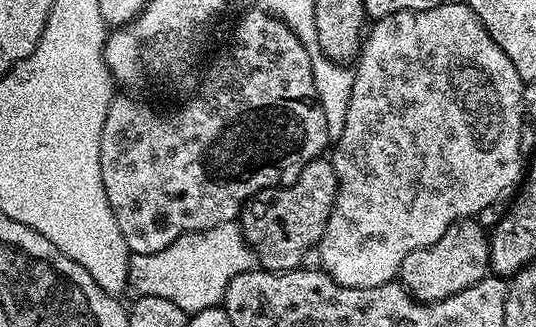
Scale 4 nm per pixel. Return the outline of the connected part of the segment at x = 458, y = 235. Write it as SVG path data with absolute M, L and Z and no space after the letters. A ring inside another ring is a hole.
M475 217L461 218L433 246L410 252L410 256L402 260L398 278L409 294L420 302L437 302L489 277L492 265L490 234L476 221Z

